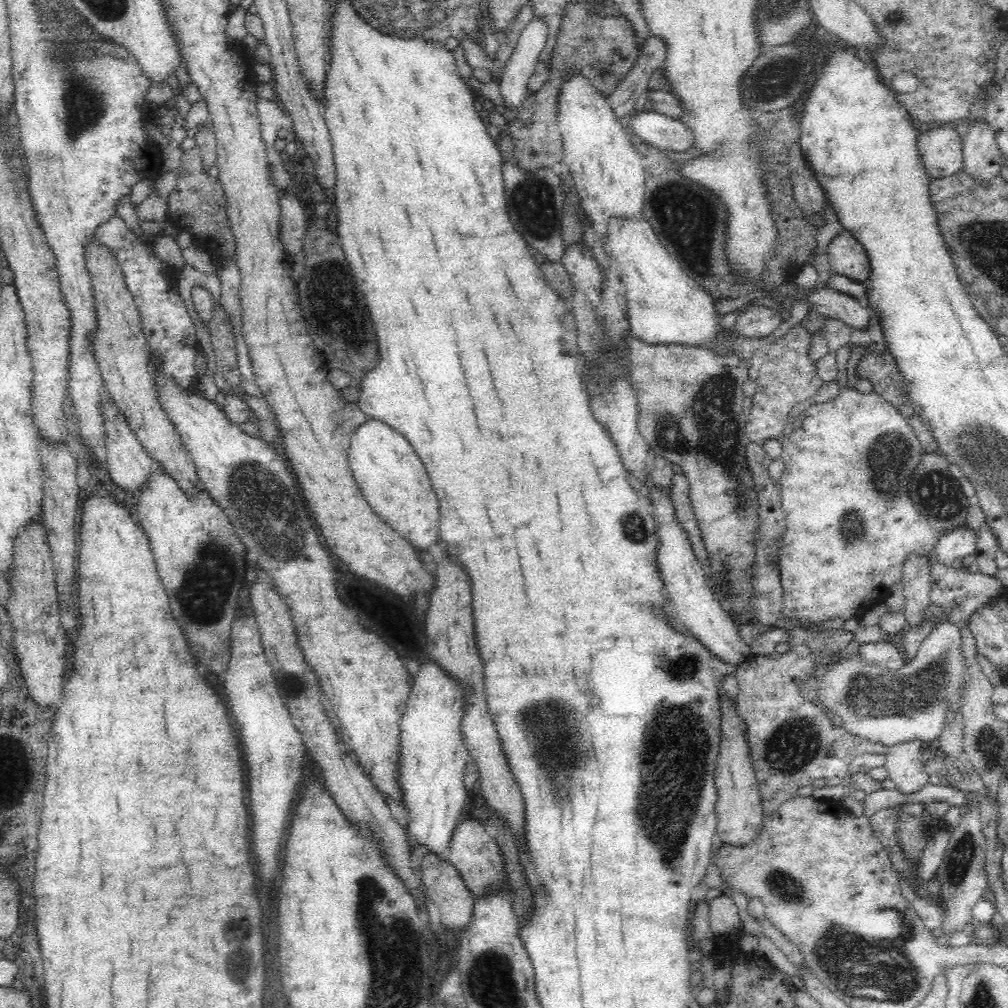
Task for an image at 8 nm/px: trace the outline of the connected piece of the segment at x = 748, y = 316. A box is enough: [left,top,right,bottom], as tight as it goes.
[734,305,783,338]

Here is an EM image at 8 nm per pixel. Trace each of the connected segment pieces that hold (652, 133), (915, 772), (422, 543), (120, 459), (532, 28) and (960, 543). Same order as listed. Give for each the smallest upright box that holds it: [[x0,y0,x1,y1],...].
[[631,111,693,152],[883,740,930,794],[349,419,440,551],[100,391,154,496],[498,17,550,112],[928,528,976,566]]

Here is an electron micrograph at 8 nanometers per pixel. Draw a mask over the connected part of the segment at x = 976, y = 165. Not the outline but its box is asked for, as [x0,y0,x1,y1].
[963,120,1004,181]

